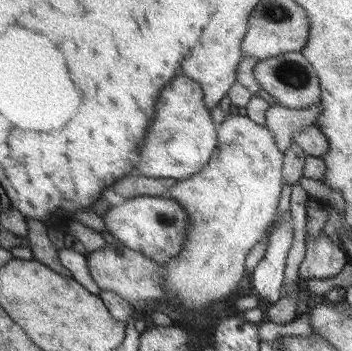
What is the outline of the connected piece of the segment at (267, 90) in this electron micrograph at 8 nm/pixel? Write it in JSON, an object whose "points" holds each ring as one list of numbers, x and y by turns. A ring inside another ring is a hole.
{"points":[[287,52,285,55,262,60,255,69,257,80,261,82,262,94,273,104,292,110,320,104,321,88,317,72,301,52]]}

